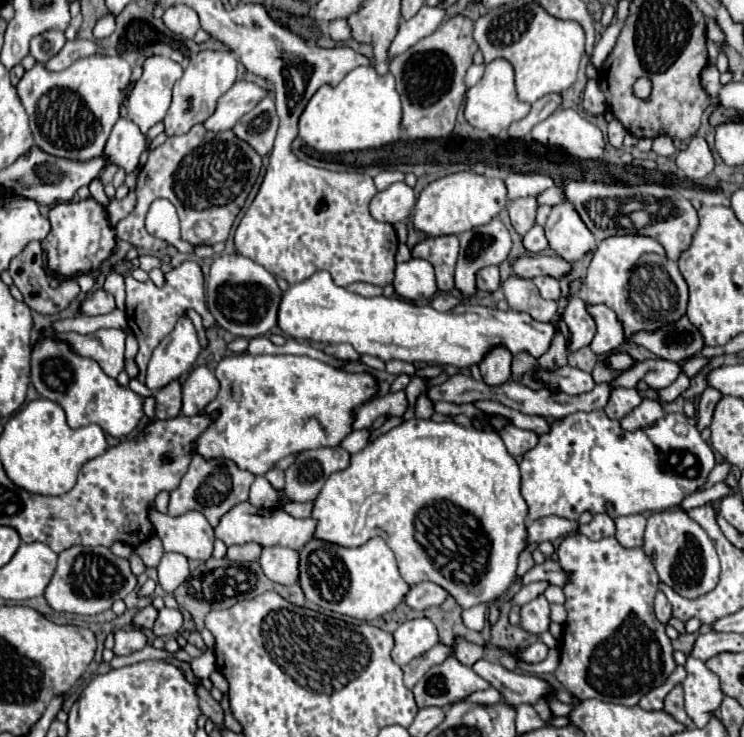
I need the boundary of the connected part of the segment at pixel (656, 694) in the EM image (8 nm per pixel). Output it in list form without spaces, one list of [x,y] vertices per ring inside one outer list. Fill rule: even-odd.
[[[682,670],[682,672],[674,672],[668,680],[666,680],[666,684],[664,686],[658,686],[658,688],[654,688],[654,690],[650,690],[648,694],[644,694],[642,698],[640,698],[640,708],[644,708],[644,710],[663,710],[664,708],[664,698],[666,698],[666,694],[682,680],[680,678],[680,674],[684,674],[686,676],[686,672]]]

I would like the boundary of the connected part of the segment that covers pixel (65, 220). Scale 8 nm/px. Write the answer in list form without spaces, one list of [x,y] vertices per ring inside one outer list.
[[[134,190],[129,191],[125,198],[110,198],[108,204],[96,202],[92,196],[86,200],[72,200],[56,204],[48,210],[50,220],[50,234],[42,240],[42,250],[48,258],[48,270],[60,278],[74,278],[80,274],[96,272],[102,262],[112,256],[116,246],[116,224],[118,220],[126,218],[136,204],[137,197]]]

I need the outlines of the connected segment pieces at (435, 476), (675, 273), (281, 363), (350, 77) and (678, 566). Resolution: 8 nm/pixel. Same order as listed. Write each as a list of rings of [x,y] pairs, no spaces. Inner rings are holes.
[[[412,418],[408,422],[402,422],[400,426],[396,426],[390,432],[378,436],[376,440],[372,440],[362,452],[354,454],[348,468],[344,468],[340,472],[334,472],[326,480],[326,484],[320,490],[318,498],[314,500],[314,508],[312,508],[312,518],[318,522],[314,536],[318,536],[320,540],[326,540],[326,542],[332,542],[332,544],[344,546],[344,548],[362,546],[370,538],[382,536],[382,540],[386,540],[386,544],[396,554],[400,574],[410,586],[416,586],[418,582],[430,580],[430,582],[438,584],[438,586],[442,586],[444,590],[448,590],[448,594],[454,596],[462,608],[472,608],[472,606],[482,604],[482,602],[492,604],[514,582],[518,556],[526,548],[526,514],[528,514],[528,508],[526,508],[526,502],[522,500],[522,494],[520,494],[520,470],[518,470],[518,464],[508,454],[502,438],[496,432],[464,428],[464,426],[456,424],[456,422],[434,422],[434,420],[420,420],[420,418]]]
[[[610,236],[598,244],[588,276],[584,282],[586,302],[606,304],[618,314],[626,336],[638,330],[656,330],[676,322],[686,314],[688,284],[678,270],[678,264],[666,258],[664,248],[648,236]],[[656,254],[656,258],[644,258]],[[656,260],[656,264],[652,264]]]
[[[234,354],[224,358],[216,366],[216,378],[220,382],[220,390],[216,398],[204,408],[204,412],[214,412],[220,408],[220,416],[196,440],[196,452],[202,454],[206,460],[230,458],[238,464],[238,468],[248,470],[256,476],[264,476],[280,458],[288,454],[296,454],[310,448],[340,446],[340,442],[352,432],[356,410],[378,394],[378,380],[370,372],[350,374],[308,356],[288,354]]]
[[[358,66],[346,74],[336,86],[324,84],[306,104],[300,122],[298,136],[318,152],[352,152],[366,148],[380,148],[390,144],[400,134],[400,96],[394,88],[392,74],[376,74],[374,66]]]
[[[684,510],[654,512],[648,518],[642,550],[650,556],[660,576],[660,582],[674,588],[674,592],[690,600],[696,600],[704,596],[706,592],[712,592],[720,580],[720,562],[718,562],[712,540],[706,536],[700,524],[690,520],[690,516]],[[678,584],[684,584],[688,588],[676,588]]]

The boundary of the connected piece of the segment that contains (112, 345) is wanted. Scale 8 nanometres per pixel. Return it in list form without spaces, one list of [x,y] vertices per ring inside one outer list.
[[[120,328],[98,330],[98,332],[92,332],[86,336],[80,336],[76,332],[56,334],[56,338],[68,342],[76,354],[96,360],[110,378],[118,378],[118,374],[124,370],[126,336],[128,336],[128,332],[120,330]]]

